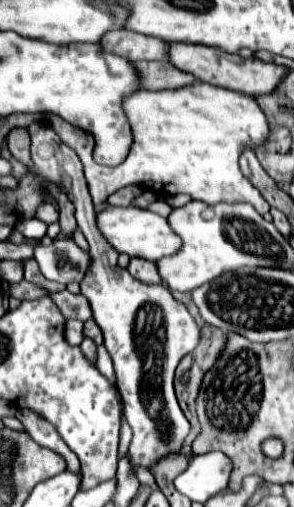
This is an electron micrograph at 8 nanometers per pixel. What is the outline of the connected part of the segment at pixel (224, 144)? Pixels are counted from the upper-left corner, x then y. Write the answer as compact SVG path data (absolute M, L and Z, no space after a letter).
M192 84L180 90L136 90L124 98L124 114L134 128L134 142L126 160L116 166L98 166L92 158L94 136L80 132L78 126L72 126L60 120L56 114L48 114L52 128L64 144L68 144L84 164L84 174L88 180L88 190L94 200L94 206L102 206L110 194L128 186L140 184L152 192L190 194L194 200L206 204L218 202L248 202L256 208L258 214L270 210L268 202L262 200L262 194L242 176L238 168L238 158L244 146L258 148L266 142L268 124L264 112L258 108L252 96L218 88L212 84Z

